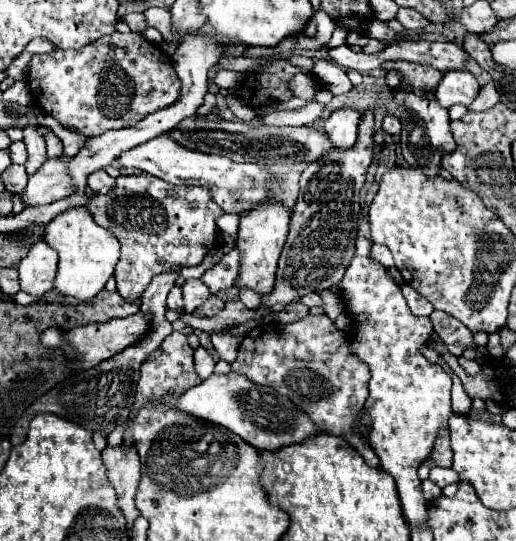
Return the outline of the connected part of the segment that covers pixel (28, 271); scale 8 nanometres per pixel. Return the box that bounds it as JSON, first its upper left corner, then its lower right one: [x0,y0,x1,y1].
[17,241,59,297]

